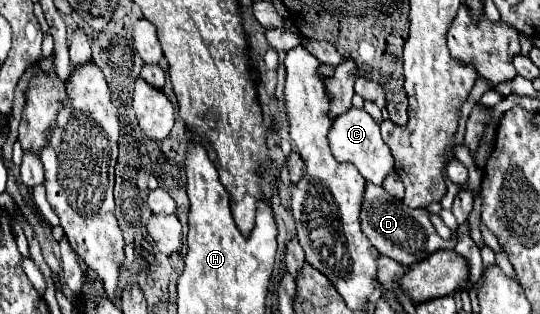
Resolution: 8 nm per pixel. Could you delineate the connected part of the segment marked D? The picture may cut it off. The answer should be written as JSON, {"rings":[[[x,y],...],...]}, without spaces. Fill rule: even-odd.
{"rings":[[[366,183],[360,221],[362,221],[362,231],[366,233],[370,243],[382,255],[392,257],[394,261],[398,261],[404,267],[410,267],[410,265],[422,261],[424,257],[428,257],[428,251],[452,249],[456,243],[454,239],[444,241],[438,237],[438,233],[430,221],[430,213],[426,209],[414,211],[414,209],[406,207],[400,199],[390,197],[380,185],[374,185],[374,183]]]}

